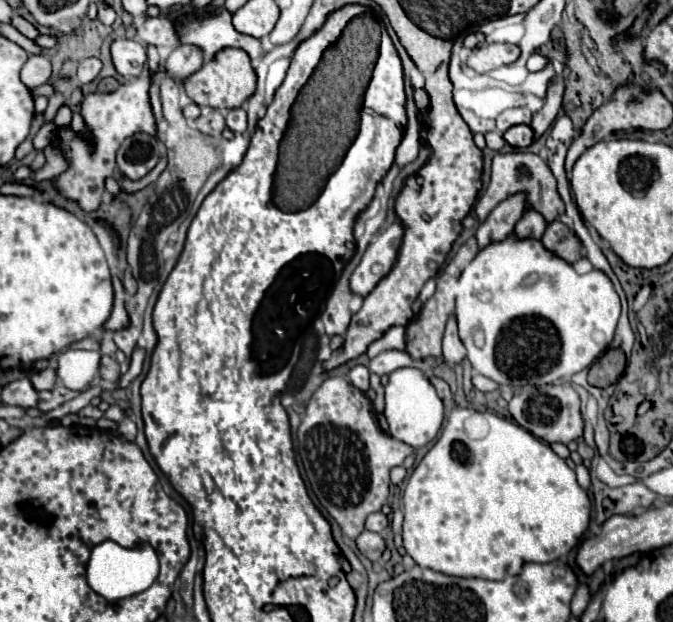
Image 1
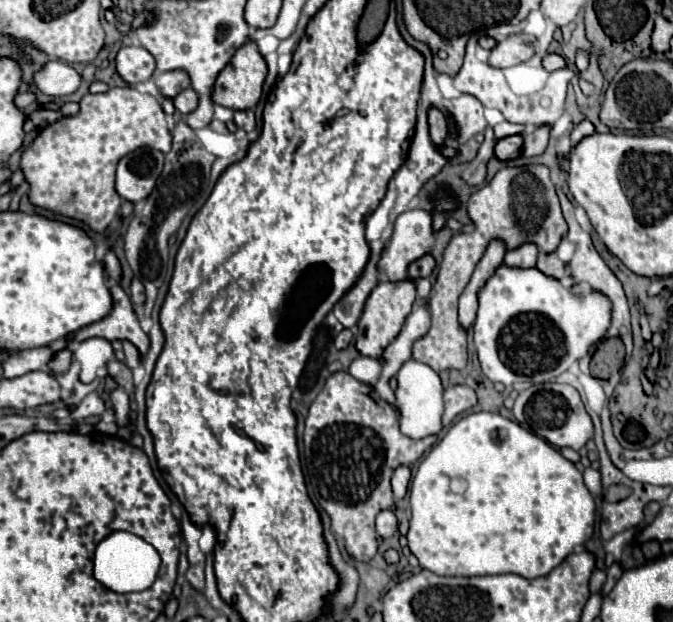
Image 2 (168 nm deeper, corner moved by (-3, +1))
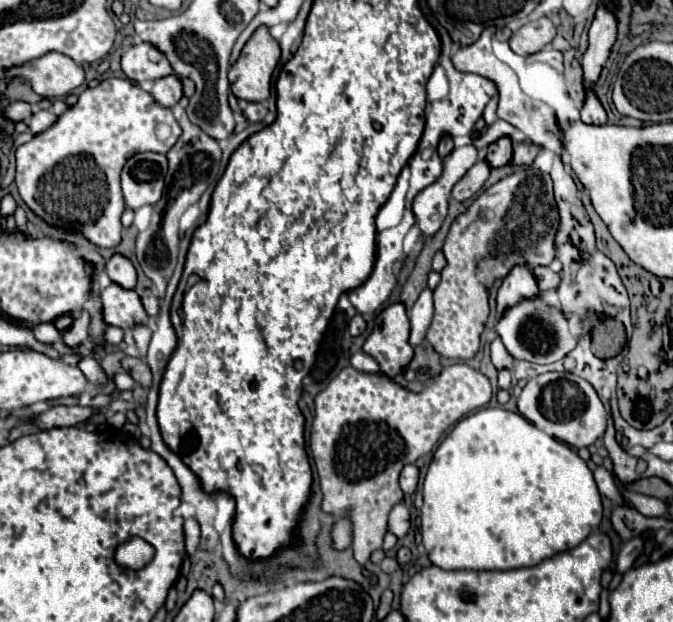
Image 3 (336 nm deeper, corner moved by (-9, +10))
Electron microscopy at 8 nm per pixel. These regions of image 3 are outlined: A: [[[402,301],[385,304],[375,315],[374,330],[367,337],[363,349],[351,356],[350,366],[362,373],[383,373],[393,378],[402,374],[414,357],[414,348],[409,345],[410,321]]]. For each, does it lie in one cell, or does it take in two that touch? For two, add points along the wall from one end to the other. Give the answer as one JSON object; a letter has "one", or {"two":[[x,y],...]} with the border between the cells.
{"A":{"two":[[362,351],[374,358],[380,372]]}}

